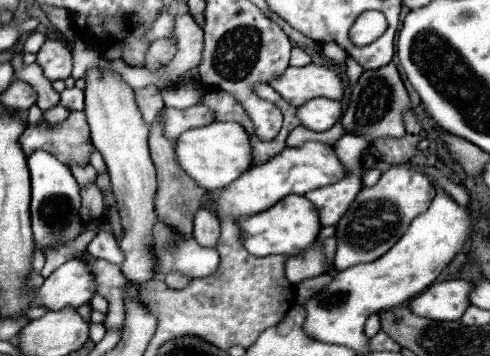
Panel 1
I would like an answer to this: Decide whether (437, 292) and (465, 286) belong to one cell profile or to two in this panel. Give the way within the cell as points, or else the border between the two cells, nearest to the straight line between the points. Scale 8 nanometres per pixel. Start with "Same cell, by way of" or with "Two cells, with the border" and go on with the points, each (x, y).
Same cell, by way of (451, 285)

